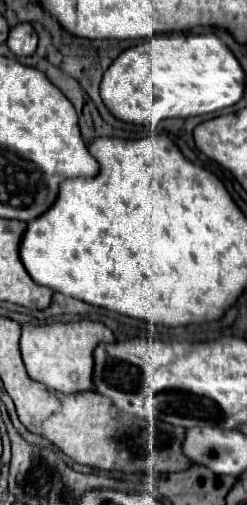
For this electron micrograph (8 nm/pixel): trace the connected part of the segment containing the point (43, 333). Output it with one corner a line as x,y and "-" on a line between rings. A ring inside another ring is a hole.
71,321
53,325
23,325
21,327
21,359
31,379
53,387
61,393
91,389
89,371
93,371
93,347
99,341
115,341
109,327
99,321

